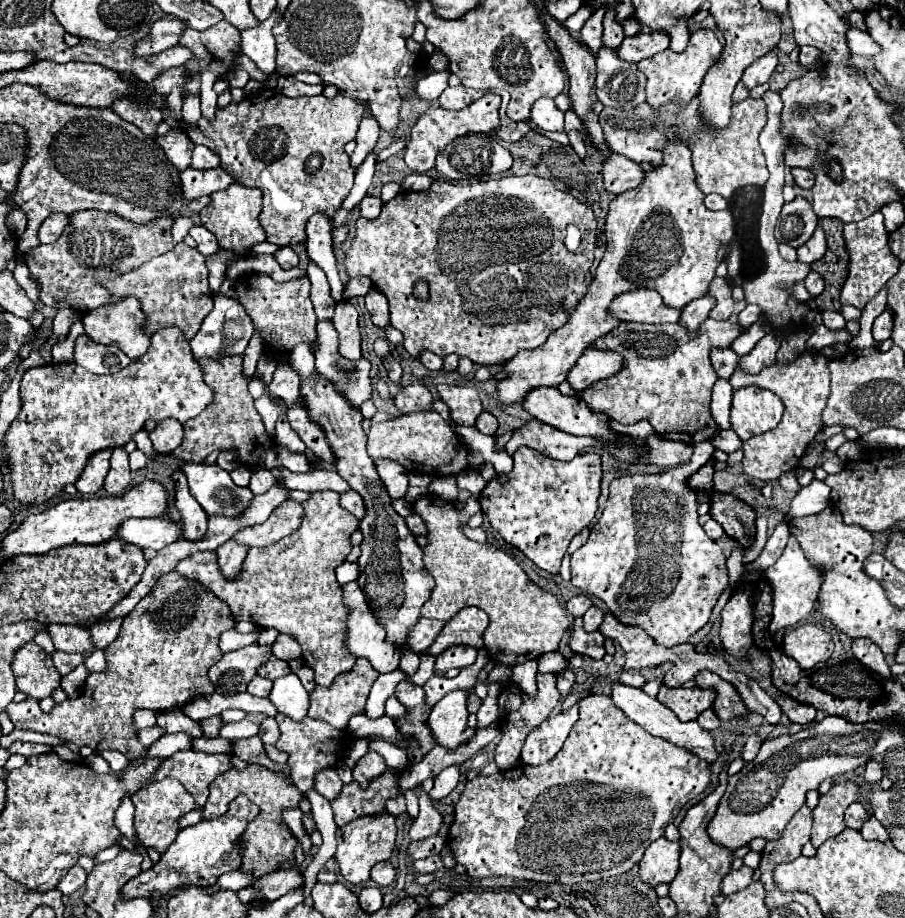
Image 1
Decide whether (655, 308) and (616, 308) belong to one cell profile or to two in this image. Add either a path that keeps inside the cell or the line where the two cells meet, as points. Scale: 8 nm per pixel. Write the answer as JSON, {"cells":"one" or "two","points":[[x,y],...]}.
{"cells":"one","points":[[635,308]]}

